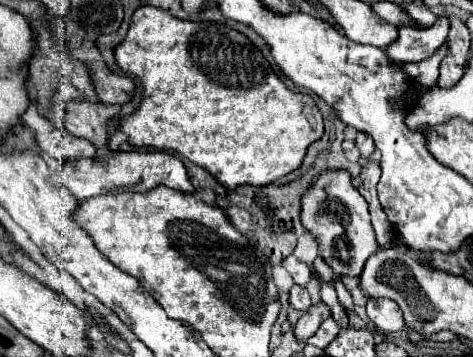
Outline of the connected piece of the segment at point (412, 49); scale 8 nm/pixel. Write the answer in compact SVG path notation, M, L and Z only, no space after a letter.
M438 17L430 29L414 29L414 27L400 27L400 37L388 47L390 59L394 63L410 63L422 61L432 57L446 41L450 23L444 17Z

